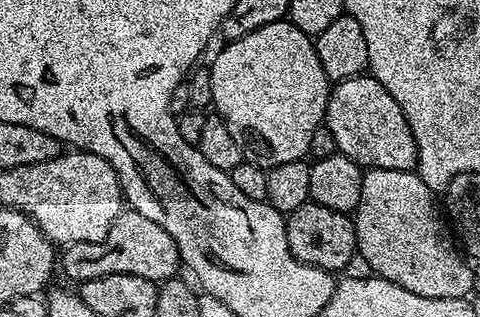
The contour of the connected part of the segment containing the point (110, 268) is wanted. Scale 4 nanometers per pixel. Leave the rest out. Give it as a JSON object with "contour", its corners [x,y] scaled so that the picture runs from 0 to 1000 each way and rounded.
{"contour":[[[265,656],[244,681],[219,757],[163,763],[138,779],[127,801],[127,852],[133,852],[156,896],[229,864],[302,871],[302,883],[338,896],[375,861],[377,830],[360,744],[352,744],[352,732],[335,719],[335,707],[319,707],[319,694],[294,681],[294,669]]]}

